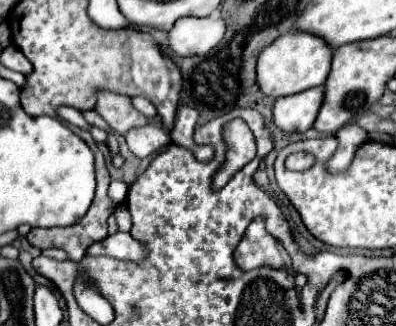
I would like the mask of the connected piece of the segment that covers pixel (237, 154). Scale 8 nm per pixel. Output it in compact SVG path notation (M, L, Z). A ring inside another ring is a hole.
M234 119L232 123L226 125L224 131L226 137L226 145L228 145L228 153L226 153L226 165L218 171L218 175L214 177L214 187L220 189L228 183L228 179L244 167L244 163L252 161L256 155L256 143L254 143L254 135L252 131L248 131L248 125L242 119Z

